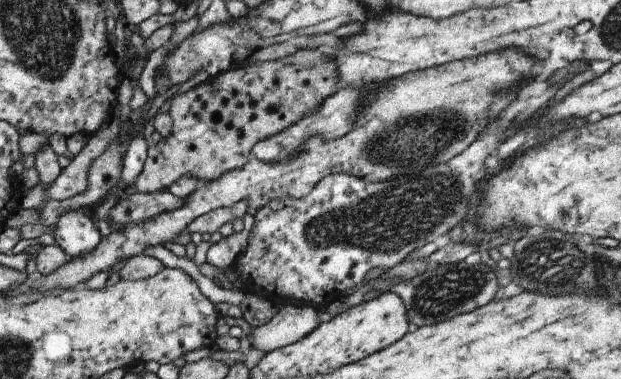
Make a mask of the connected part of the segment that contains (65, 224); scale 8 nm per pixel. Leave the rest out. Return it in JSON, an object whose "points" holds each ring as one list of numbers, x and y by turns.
{"points":[[71,210,61,214,59,221,53,226,53,237,57,244,69,257,77,257,81,253,89,253,102,240,99,228,94,219,82,210]]}

